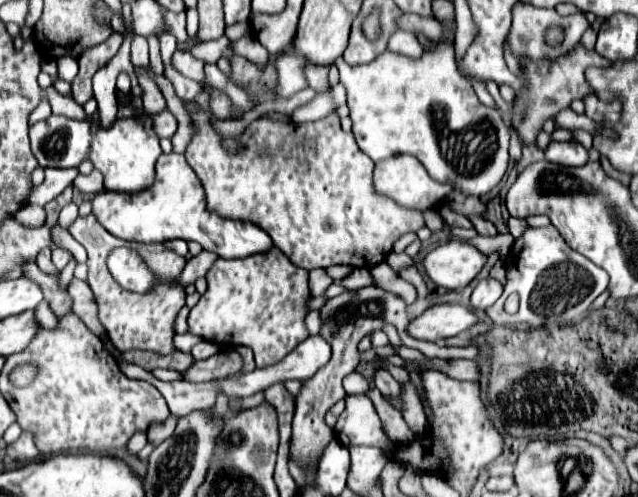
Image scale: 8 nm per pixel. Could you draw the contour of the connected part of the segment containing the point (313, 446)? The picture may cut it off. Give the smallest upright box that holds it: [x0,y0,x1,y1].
[291,286,477,464]

